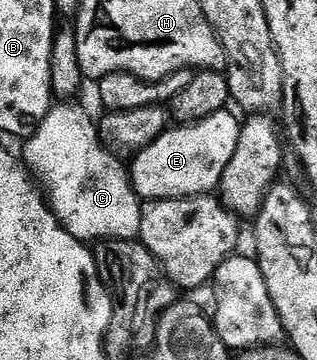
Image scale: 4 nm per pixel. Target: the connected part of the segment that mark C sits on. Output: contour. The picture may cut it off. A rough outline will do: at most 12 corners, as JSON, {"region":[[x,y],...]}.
{"region":[[60,100],[23,161],[75,238],[139,239],[141,195]]}

